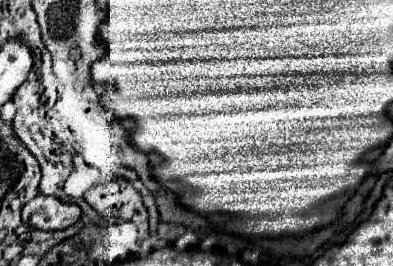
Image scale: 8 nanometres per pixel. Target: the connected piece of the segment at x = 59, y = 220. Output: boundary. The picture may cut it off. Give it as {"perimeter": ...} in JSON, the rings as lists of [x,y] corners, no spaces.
{"perimeter":[[[36,195],[22,207],[22,221],[32,229],[62,231],[74,225],[82,217],[82,211],[74,203],[62,203],[60,199]]]}

